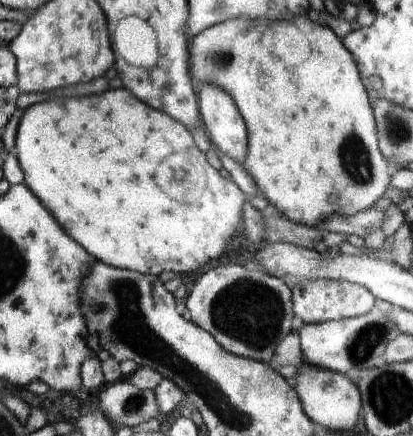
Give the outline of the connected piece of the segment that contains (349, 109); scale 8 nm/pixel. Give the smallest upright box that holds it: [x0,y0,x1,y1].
[189,17,393,228]

